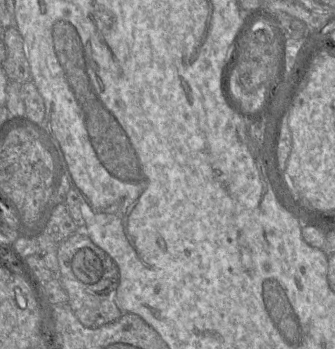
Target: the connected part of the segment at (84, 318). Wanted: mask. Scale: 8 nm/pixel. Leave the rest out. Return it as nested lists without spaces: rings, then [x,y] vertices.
[[[78,229],[77,232],[58,244],[57,260],[59,269],[56,276],[67,293],[67,304],[82,325],[88,328],[97,328],[122,316],[123,313],[115,303],[119,283],[119,269],[114,260],[91,241],[85,230]]]

